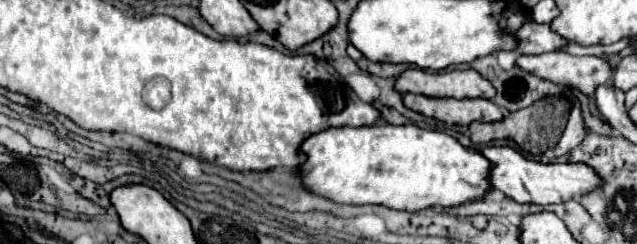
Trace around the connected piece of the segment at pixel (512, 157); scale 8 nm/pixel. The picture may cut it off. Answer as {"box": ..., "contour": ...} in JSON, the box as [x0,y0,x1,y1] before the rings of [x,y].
{"box":[481,146,601,204],"contour":[[[503,146],[503,148],[481,148],[481,152],[491,164],[493,172],[489,172],[489,184],[493,184],[493,190],[503,192],[507,198],[517,202],[529,202],[529,204],[559,204],[567,202],[573,196],[583,196],[595,188],[599,188],[601,178],[591,170],[587,164],[541,164],[535,160],[527,160],[519,150]]]}

